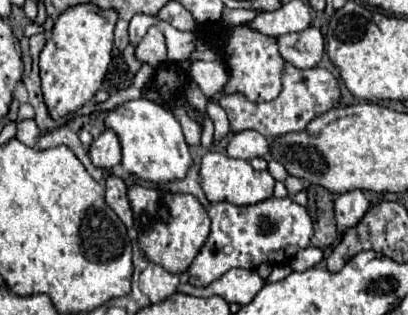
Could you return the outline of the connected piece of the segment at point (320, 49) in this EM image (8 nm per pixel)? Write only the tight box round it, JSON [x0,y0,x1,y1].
[277,26,325,68]

